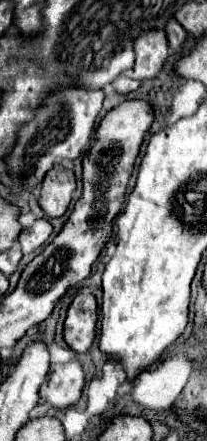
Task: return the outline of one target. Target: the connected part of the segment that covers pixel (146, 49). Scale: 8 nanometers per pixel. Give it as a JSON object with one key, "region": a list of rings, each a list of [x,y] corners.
{"region":[[[147,31],[135,41],[135,65],[131,71],[125,71],[131,79],[155,79],[169,57],[167,37],[163,31]]]}

